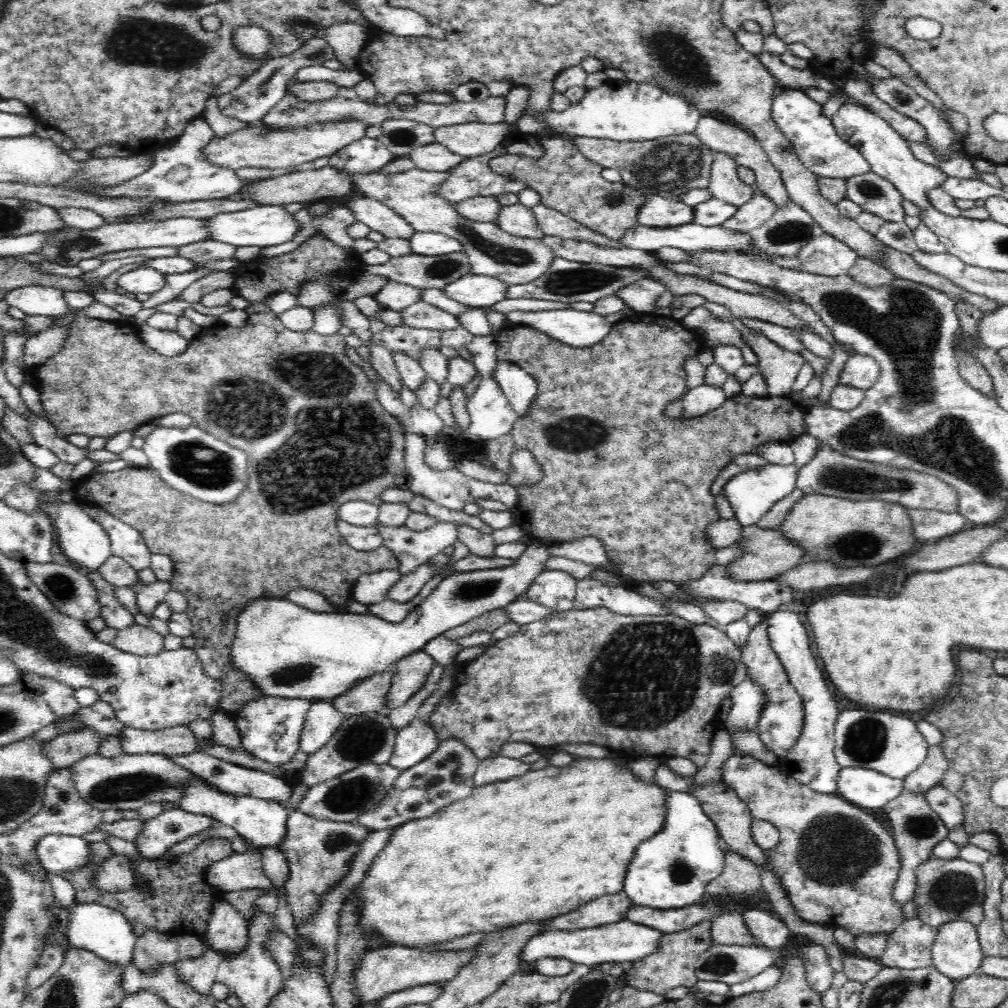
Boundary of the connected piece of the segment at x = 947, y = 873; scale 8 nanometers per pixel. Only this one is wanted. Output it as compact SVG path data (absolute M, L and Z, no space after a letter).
M930 857L918 866L917 888L912 901L918 903L917 916L924 924L937 929L947 922L966 920L973 925L984 920L985 875L981 864L952 858Z

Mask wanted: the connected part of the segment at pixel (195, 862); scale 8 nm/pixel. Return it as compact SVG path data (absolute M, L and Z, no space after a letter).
M209 838L201 842L189 853L169 859L134 859L129 861L138 884L122 892L102 892L97 886L90 886L90 870L80 868L76 872L61 874L75 890L75 900L82 904L100 904L121 912L132 925L134 934L140 938L148 928L157 928L170 934L187 934L208 930L208 920L212 916L214 902L218 900L219 890L212 887L206 879L208 867L235 852L231 839Z

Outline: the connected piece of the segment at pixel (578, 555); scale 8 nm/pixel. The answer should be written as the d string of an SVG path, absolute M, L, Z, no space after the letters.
M586 536L576 542L550 544L548 551L550 556L563 556L580 562L584 561L594 568L605 568L610 563L604 543L594 536Z

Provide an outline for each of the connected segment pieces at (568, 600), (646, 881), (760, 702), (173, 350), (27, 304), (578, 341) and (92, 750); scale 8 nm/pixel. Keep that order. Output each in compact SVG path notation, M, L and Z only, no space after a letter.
M546 569L530 584L527 598L561 613L573 609L576 590L577 580L569 572Z
M668 789L668 818L666 826L660 834L654 838L648 838L642 842L636 850L636 858L632 860L632 866L628 866L626 882L624 882L624 892L630 897L633 904L659 908L660 910L670 910L670 908L684 908L692 904L700 904L707 898L706 888L708 884L718 878L724 871L724 850L720 848L721 834L718 832L716 823L708 819L704 813L702 802L698 798L693 798L690 793L678 792Z
M746 677L729 694L731 709L728 718L725 720L725 731L736 732L736 730L752 730L758 728L760 712L766 704L766 691L760 683Z
M146 323L138 326L137 332L139 338L146 343L152 350L168 357L174 357L182 354L189 345L189 341L183 338L176 331L172 330L159 330L152 328Z
M22 286L6 294L5 302L28 316L62 317L70 307L64 301L64 291L50 286Z
M562 308L534 312L513 310L506 316L508 316L508 321L512 323L512 326L523 325L534 328L548 335L548 337L574 348L586 348L586 346L594 346L596 343L602 343L613 327L612 323L593 310L580 311Z
M76 730L74 733L68 735L62 734L51 740L50 743L44 746L44 755L50 758L52 765L56 769L62 769L72 767L72 765L81 758L90 756L90 754L98 754L98 748L100 748L100 734L94 730Z

